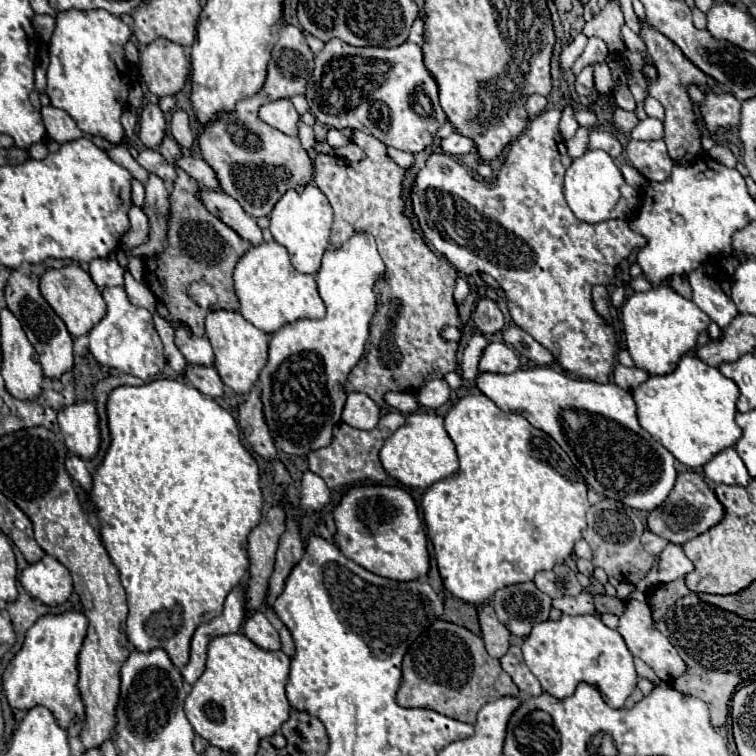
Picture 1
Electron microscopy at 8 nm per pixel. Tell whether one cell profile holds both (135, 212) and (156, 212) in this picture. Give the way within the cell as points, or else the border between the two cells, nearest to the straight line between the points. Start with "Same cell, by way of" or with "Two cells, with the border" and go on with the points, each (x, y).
Two cells, with the border (129, 252), (132, 248), (141, 246), (148, 241), (149, 222), (142, 207)

